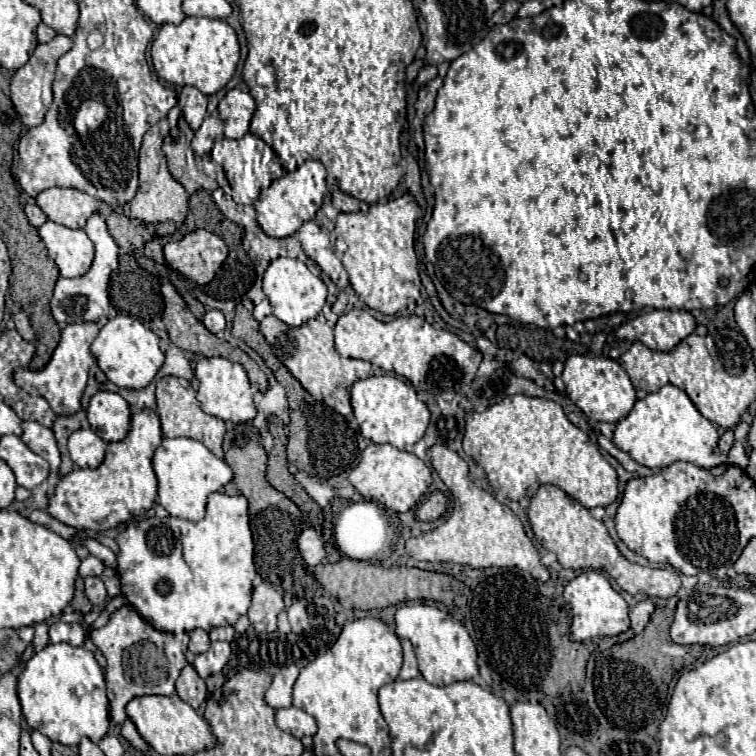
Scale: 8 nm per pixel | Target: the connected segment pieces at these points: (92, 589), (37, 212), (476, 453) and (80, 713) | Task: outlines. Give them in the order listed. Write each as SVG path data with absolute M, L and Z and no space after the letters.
M87 577L87 579L85 579L85 593L87 593L89 601L91 601L95 607L105 605L105 601L107 601L107 589L105 589L101 577Z
M27 203L25 205L25 215L27 215L27 219L29 219L29 223L33 227L39 227L39 225L43 225L47 221L47 215L35 203Z
M513 395L483 413L469 411L465 423L463 449L485 469L499 502L529 499L545 483L557 485L587 509L607 507L619 495L615 469L601 455L599 447L591 443L589 435L575 427L555 401Z
M69 643L53 645L37 651L19 675L19 701L23 717L31 729L41 731L51 741L63 745L79 745L83 737L99 743L109 729L109 701L105 691L103 669L93 653Z

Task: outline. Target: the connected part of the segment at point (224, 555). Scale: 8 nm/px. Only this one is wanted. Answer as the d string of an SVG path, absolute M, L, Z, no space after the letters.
M211 493L207 515L197 523L177 517L131 521L127 529L117 535L117 543L117 573L123 597L141 613L141 617L145 617L145 621L153 621L157 629L165 629L169 633L191 633L193 629L211 631L213 627L235 625L239 617L247 615L257 571L253 565L253 535L249 527L247 499L243 495L231 497L227 493Z

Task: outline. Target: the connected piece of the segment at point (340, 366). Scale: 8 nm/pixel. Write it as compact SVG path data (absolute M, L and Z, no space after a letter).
M273 315L261 321L261 333L269 341L277 359L291 371L291 375L311 393L315 401L323 401L341 415L351 415L351 387L355 381L371 375L371 363L359 359L345 359L333 347L333 329L319 319L307 321L301 327L289 327Z

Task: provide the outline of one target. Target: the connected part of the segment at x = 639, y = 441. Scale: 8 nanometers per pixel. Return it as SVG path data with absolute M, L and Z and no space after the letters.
M665 385L657 393L639 399L631 413L617 423L613 443L635 463L649 469L669 467L675 461L689 461L697 467L711 469L727 463L727 453L723 453L717 445L719 437L721 431L699 413L683 389Z

